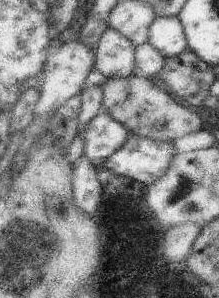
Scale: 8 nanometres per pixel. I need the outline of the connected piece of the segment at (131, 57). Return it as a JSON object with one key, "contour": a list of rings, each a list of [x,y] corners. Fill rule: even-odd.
{"contour":[[[110,28],[101,39],[96,68],[110,78],[124,79],[137,74],[138,46],[120,30]]]}

